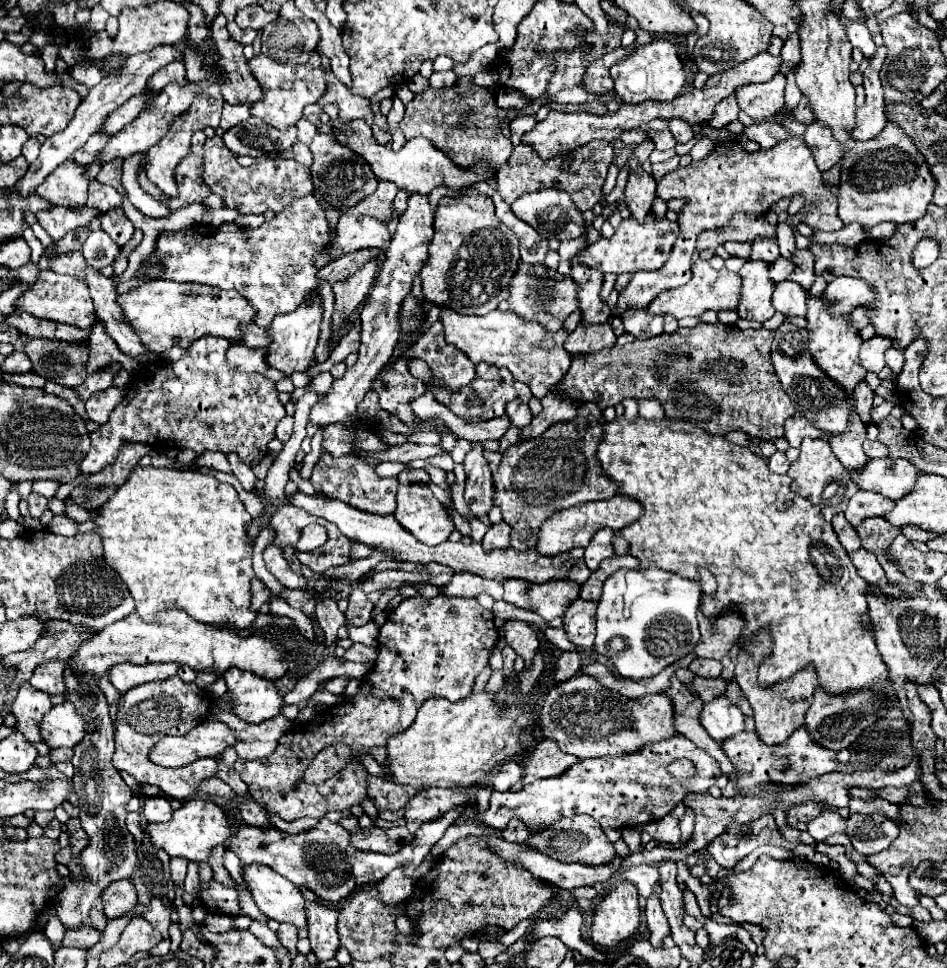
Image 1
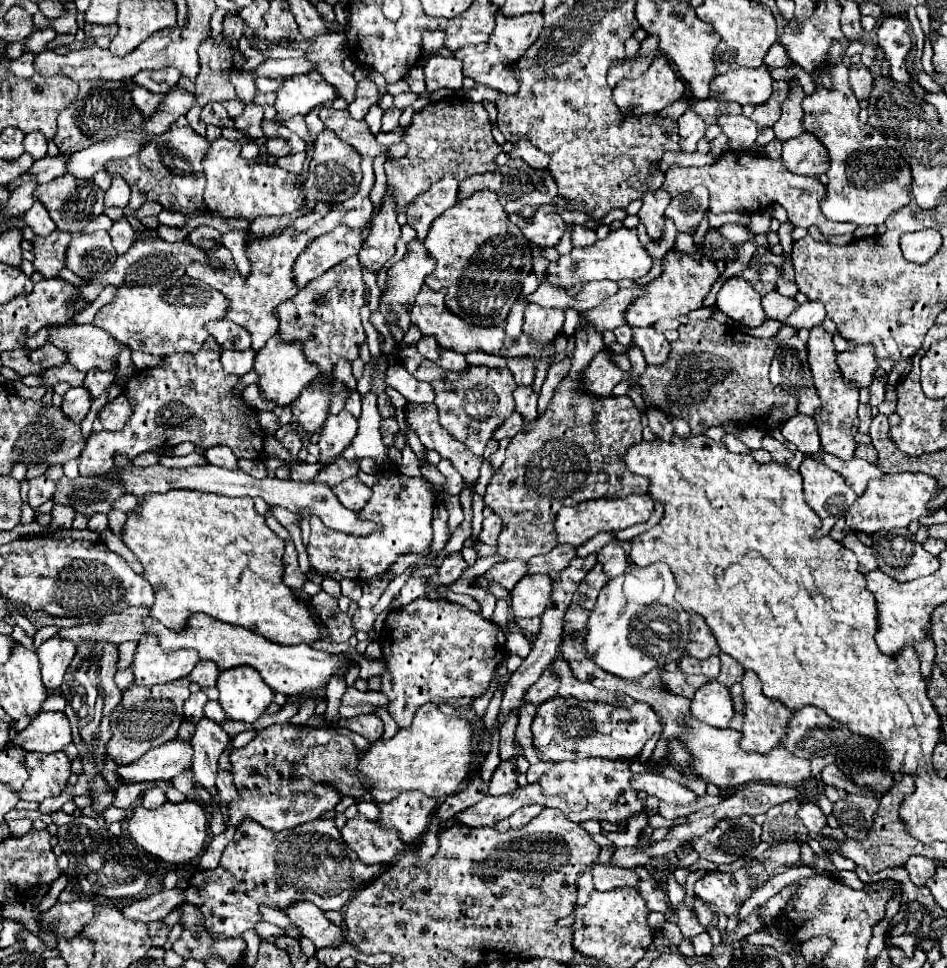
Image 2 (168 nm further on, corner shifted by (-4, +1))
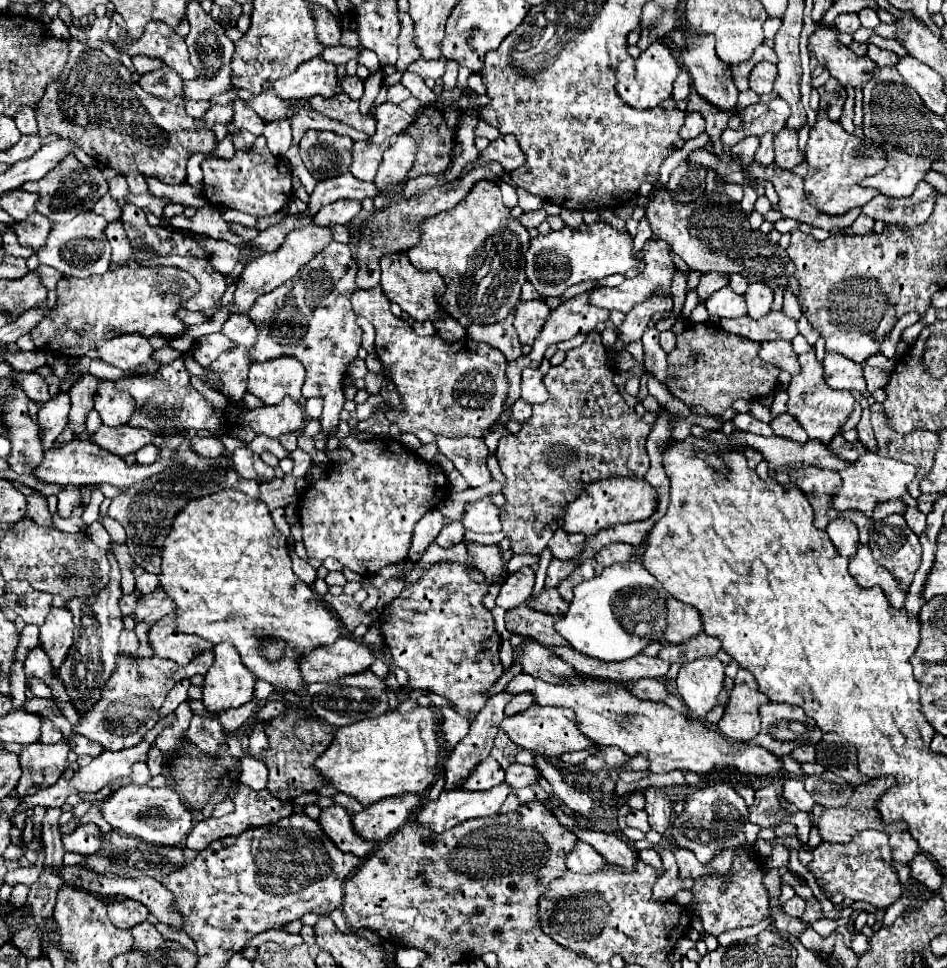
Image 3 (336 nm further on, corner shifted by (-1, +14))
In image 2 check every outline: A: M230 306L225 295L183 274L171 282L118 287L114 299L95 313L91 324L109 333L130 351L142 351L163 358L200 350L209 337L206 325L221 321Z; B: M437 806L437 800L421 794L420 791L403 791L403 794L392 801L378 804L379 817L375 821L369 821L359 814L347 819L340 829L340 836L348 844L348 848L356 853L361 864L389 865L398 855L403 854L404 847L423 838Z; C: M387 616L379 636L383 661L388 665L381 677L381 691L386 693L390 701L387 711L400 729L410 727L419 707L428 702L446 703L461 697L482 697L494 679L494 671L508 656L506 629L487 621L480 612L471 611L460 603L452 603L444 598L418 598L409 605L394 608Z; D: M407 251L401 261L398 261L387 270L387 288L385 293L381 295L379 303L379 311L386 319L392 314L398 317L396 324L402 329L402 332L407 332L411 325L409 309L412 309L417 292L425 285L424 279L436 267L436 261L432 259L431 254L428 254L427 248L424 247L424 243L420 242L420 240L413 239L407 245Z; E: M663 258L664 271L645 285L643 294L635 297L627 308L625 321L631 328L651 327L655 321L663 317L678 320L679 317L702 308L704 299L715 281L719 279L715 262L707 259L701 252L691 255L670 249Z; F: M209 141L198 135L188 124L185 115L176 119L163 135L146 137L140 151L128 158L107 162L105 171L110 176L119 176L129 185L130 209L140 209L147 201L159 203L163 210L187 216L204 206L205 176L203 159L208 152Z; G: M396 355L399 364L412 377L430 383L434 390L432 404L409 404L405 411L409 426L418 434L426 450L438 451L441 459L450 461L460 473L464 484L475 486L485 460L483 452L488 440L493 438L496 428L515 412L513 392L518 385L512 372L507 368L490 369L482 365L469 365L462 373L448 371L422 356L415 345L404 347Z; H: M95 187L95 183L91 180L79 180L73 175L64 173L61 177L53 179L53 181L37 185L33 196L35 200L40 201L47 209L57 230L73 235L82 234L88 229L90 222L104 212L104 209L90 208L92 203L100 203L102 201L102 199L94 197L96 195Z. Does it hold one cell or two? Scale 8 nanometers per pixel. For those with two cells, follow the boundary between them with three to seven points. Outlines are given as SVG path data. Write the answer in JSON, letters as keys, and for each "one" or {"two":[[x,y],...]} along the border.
{"A":"one","B":{"two":[[374,822],[382,827],[393,828],[406,845]]},"C":"one","D":"one","E":"one","F":"one","G":{"two":[[432,403],[437,412],[439,424],[475,454],[482,456]]},"H":"one"}

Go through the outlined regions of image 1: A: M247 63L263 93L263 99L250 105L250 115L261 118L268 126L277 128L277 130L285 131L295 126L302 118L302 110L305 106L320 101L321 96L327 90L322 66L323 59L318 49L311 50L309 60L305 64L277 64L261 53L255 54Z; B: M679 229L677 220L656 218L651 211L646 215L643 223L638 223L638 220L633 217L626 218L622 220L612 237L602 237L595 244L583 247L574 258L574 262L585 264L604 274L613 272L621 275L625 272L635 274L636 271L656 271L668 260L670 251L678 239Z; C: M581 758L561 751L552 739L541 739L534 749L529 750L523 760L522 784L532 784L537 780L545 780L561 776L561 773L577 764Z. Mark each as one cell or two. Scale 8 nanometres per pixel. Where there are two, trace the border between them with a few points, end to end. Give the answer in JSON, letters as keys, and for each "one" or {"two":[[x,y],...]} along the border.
{"A":"one","B":"one","C":"one"}

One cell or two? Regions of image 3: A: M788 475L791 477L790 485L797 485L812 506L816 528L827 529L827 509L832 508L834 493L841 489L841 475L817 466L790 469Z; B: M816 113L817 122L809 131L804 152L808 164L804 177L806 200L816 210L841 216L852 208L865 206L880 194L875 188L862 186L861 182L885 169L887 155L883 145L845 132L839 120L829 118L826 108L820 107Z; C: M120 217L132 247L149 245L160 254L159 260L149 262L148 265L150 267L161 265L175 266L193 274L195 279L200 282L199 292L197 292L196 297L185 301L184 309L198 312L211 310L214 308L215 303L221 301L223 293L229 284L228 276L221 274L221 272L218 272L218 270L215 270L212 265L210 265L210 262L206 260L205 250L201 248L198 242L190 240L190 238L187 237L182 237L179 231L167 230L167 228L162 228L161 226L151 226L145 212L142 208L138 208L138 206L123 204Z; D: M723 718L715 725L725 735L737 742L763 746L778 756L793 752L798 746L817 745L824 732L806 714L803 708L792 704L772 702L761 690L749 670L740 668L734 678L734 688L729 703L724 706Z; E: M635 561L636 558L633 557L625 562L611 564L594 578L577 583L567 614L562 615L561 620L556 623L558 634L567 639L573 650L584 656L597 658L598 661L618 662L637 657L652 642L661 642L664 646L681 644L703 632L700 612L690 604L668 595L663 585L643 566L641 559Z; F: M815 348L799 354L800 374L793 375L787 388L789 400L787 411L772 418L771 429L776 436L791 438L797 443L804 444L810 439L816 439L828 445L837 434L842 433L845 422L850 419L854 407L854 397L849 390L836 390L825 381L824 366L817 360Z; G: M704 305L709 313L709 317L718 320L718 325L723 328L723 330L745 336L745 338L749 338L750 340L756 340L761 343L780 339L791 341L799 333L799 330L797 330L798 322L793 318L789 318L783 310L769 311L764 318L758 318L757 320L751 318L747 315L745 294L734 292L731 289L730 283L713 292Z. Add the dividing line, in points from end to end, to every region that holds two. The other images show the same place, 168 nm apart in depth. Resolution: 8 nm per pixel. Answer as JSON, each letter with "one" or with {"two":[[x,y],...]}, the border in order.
{"A":"one","B":"one","C":{"two":[[160,257],[168,254],[194,254],[205,257]]},"D":{"two":[[770,701],[758,710],[760,726],[750,742]]},"E":{"two":[[668,595],[666,598],[667,624],[663,634],[664,640],[668,644]]},"F":{"two":[[786,412],[790,413],[798,421],[806,431],[809,439]]},"G":{"two":[[746,315],[734,318],[721,317],[718,320]]}}

